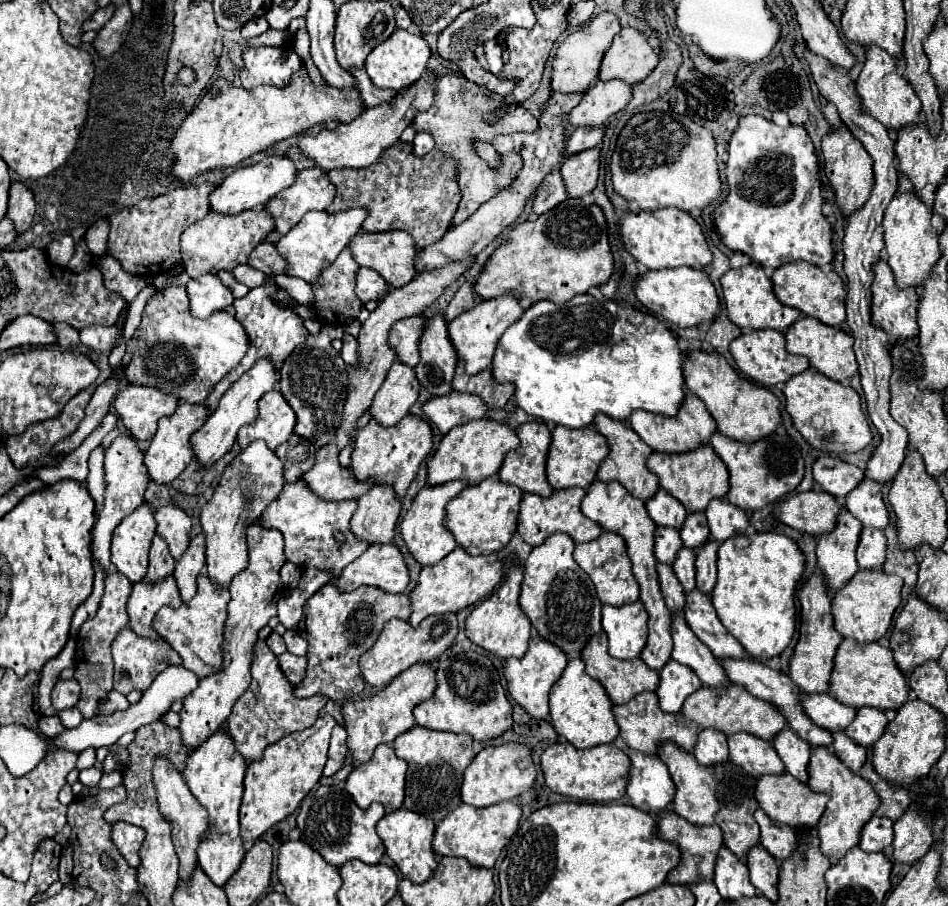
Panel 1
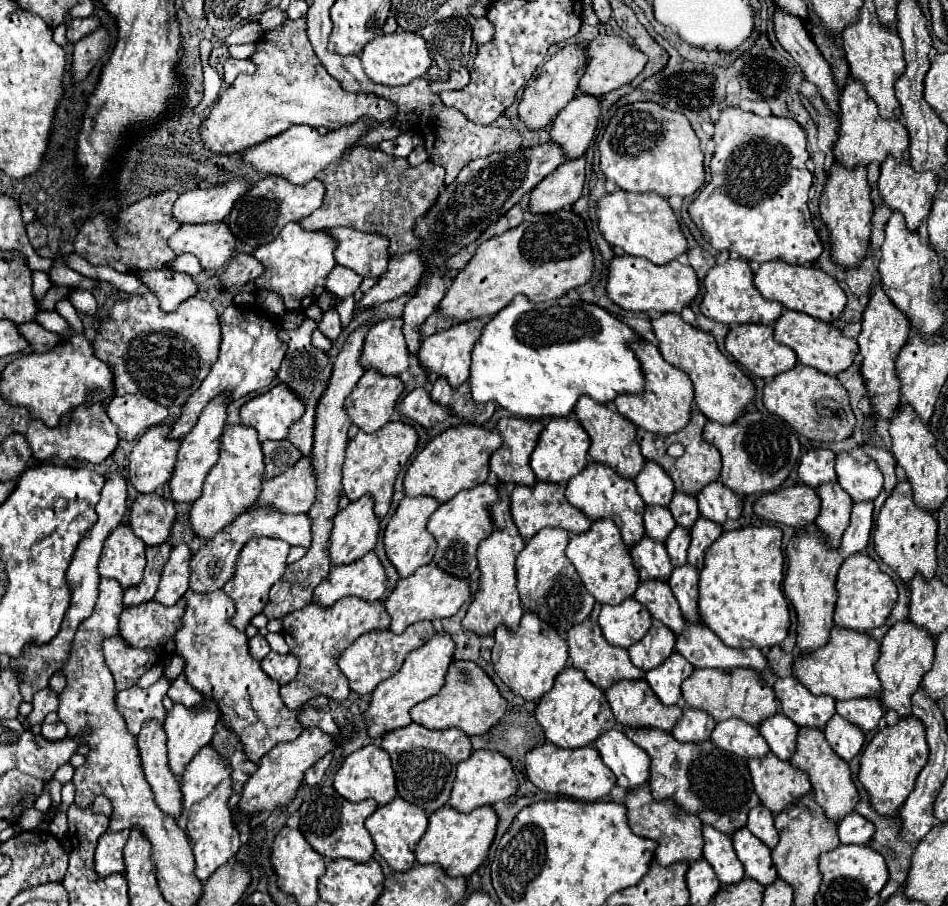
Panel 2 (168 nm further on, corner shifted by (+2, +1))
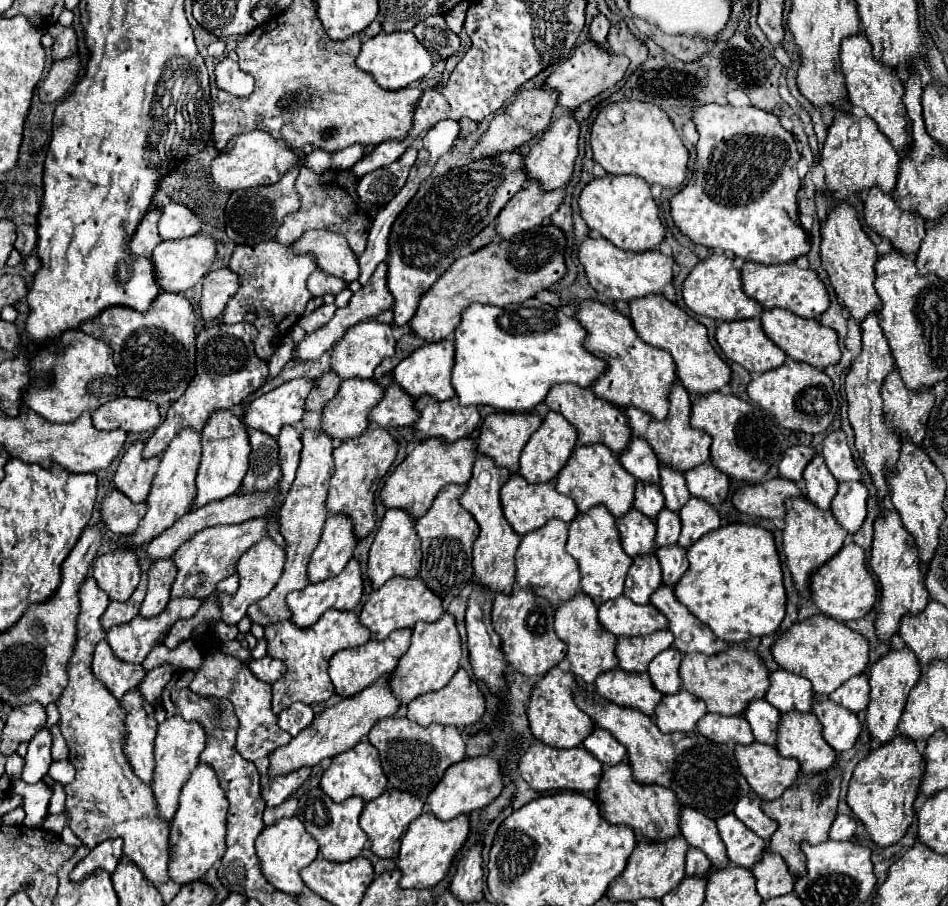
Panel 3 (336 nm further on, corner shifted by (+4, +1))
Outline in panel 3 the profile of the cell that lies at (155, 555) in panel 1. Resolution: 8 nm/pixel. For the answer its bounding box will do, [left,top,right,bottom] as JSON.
[101,574,147,630]

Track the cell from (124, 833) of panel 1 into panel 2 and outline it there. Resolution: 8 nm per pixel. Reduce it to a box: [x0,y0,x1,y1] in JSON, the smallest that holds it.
[95,830,129,876]

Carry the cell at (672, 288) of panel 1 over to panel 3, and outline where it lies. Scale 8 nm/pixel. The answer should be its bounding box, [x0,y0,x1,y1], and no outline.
[577,236,675,302]

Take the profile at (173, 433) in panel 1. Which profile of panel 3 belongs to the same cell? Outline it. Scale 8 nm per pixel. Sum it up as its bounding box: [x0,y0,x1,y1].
[115,442,159,504]

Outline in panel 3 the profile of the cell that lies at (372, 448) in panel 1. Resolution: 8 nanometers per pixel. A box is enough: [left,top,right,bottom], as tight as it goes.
[327,428,397,538]

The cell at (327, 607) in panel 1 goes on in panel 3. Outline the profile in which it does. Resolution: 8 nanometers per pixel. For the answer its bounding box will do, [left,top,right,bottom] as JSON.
[265,610,371,714]

